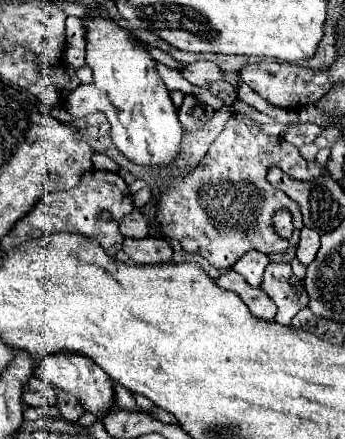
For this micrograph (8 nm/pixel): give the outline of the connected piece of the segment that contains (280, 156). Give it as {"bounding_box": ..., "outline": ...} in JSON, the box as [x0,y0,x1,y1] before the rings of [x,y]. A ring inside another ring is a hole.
{"bounding_box":[155,118,329,270],"outline":[[[229,118],[229,122],[225,124],[225,130],[223,130],[223,132],[219,134],[219,138],[209,146],[209,150],[207,150],[207,154],[201,158],[201,162],[199,162],[187,176],[183,176],[183,178],[173,178],[167,188],[165,188],[165,184],[163,184],[163,190],[161,190],[159,200],[157,200],[157,212],[155,212],[155,222],[159,222],[159,230],[163,232],[165,238],[179,240],[181,246],[185,248],[185,252],[201,254],[205,260],[209,260],[211,266],[215,266],[215,268],[225,268],[225,270],[231,268],[231,266],[237,262],[237,258],[241,258],[241,256],[243,256],[245,252],[249,252],[249,250],[259,250],[259,252],[263,252],[263,254],[279,254],[279,252],[285,252],[285,250],[291,248],[291,246],[297,246],[297,242],[299,242],[299,230],[303,228],[301,210],[297,208],[297,202],[293,202],[285,192],[281,192],[281,190],[277,190],[277,188],[273,188],[273,186],[269,184],[269,180],[267,180],[267,170],[269,170],[269,166],[273,166],[273,164],[279,166],[283,172],[287,172],[287,174],[289,174],[291,178],[295,178],[295,180],[313,180],[313,178],[319,178],[319,176],[323,176],[323,174],[329,174],[327,166],[321,166],[321,164],[317,164],[315,160],[313,160],[313,162],[305,160],[305,158],[299,154],[299,150],[297,150],[293,144],[285,142],[281,136],[269,136],[267,132],[263,132],[263,130],[257,128],[257,126],[247,126],[247,124],[243,124],[243,122],[235,120],[235,118]],[[277,210],[289,210],[289,212],[291,212],[291,218],[293,218],[293,234],[291,234],[291,238],[281,238],[281,236],[275,232],[271,218],[273,218],[273,214],[275,214]]]}

